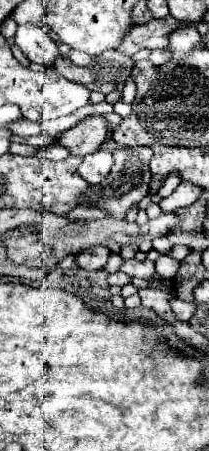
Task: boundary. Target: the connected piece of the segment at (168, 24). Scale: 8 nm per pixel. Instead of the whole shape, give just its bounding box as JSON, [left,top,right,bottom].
[120,16,188,56]

